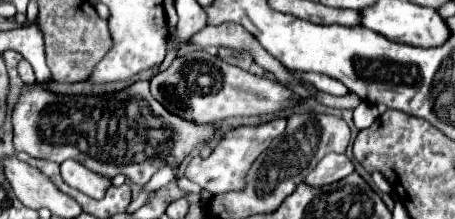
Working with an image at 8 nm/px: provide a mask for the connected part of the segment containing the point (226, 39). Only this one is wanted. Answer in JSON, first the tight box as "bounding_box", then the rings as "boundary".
{"bounding_box":[180,22,298,82],"boundary":[[[224,22],[222,26],[206,26],[200,32],[196,32],[188,42],[184,42],[180,48],[188,46],[188,44],[196,44],[198,48],[210,48],[210,46],[226,46],[226,48],[234,48],[240,52],[248,52],[256,64],[260,64],[264,70],[270,70],[276,74],[276,78],[286,80],[286,82],[298,82],[296,78],[292,78],[288,74],[288,70],[270,54],[266,54],[266,50],[262,50],[258,46],[258,40],[248,34],[242,26],[234,24],[234,22]]]}

